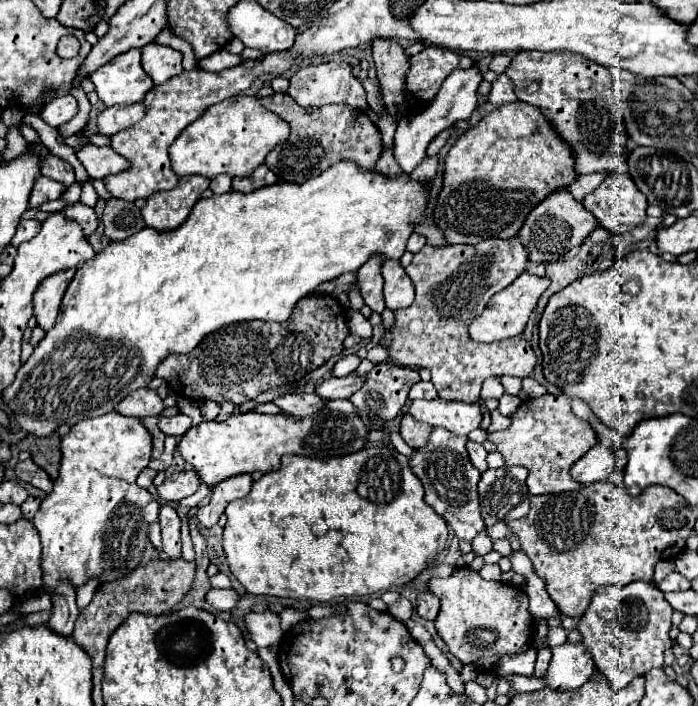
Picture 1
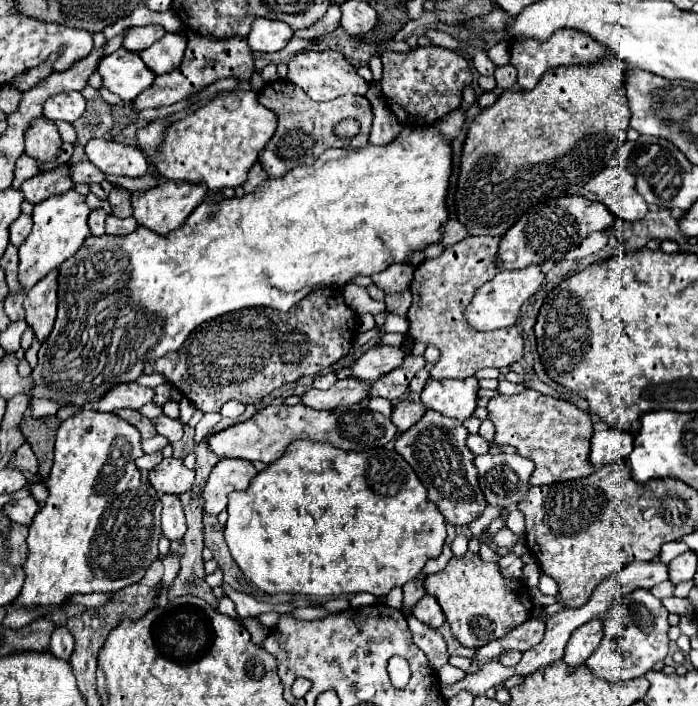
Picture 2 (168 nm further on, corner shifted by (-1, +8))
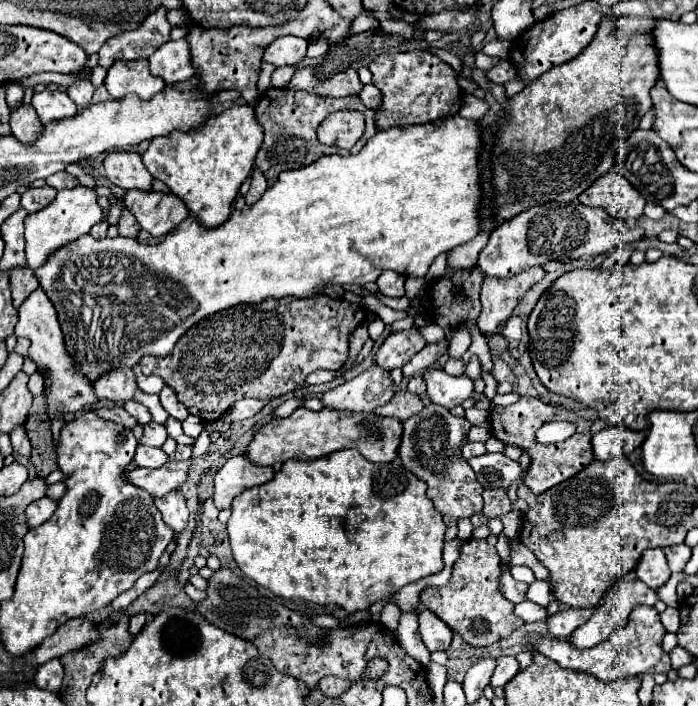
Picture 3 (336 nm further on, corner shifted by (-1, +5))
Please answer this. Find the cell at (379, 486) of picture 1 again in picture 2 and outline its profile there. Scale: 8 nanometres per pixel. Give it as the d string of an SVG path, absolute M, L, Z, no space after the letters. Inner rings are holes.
M294 440L284 454L268 464L260 474L256 474L250 486L242 492L232 492L228 502L228 522L224 526L224 536L230 548L230 554L248 582L268 594L290 592L290 594L314 594L314 596L338 596L338 594L358 594L372 592L374 596L388 594L394 586L404 586L408 580L416 578L416 574L424 568L426 560L440 556L444 540L446 540L446 520L438 512L436 504L426 498L426 488L410 468L410 464L392 448L394 442L382 446L380 450L368 452L344 452L334 448L328 442L312 442L312 440Z

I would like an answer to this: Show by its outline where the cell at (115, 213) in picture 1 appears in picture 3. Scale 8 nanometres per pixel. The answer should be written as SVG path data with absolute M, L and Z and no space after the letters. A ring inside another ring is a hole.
M120 199L120 205L122 205L122 217L120 217L120 223L118 223L118 233L124 235L124 237L136 239L138 233L140 233L140 225L138 225L138 221L134 219L134 215L124 207L122 199Z

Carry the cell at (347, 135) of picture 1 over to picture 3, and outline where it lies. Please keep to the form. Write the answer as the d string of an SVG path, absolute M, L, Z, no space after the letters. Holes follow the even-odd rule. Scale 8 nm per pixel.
M268 89L256 105L256 119L264 129L264 141L260 145L260 151L256 155L256 167L264 173L264 177L268 179L268 185L274 185L278 175L282 171L288 169L300 169L306 167L310 163L314 163L318 157L322 155L346 155L350 151L344 149L336 149L336 147L326 147L316 139L316 129L322 123L324 117L328 117L334 111L340 109L358 109L366 115L366 131L364 135L358 139L358 143L350 149L352 153L360 153L360 149L366 145L366 141L376 133L374 129L374 111L368 109L358 97L340 97L340 99L332 99L332 97L318 97L306 91L288 91L288 89Z

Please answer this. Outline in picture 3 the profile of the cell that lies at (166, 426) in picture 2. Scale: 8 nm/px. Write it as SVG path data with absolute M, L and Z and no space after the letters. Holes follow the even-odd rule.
M150 421L150 423L144 425L144 435L142 435L140 443L142 445L150 445L150 447L162 447L164 441L166 441L166 437L168 437L166 427Z

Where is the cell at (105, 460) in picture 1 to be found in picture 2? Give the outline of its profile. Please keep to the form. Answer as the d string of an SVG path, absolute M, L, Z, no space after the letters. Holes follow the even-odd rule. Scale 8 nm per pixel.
M78 410L60 424L56 434L54 466L44 482L50 496L30 524L30 554L24 562L26 582L14 602L16 606L64 604L72 594L116 592L144 578L150 564L158 558L162 502L156 492L140 492L148 488L142 484L140 470L134 464L134 460L142 454L140 432L116 414Z

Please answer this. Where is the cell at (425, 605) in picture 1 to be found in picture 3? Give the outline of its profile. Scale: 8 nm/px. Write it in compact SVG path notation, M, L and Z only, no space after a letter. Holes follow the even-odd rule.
M424 609L418 619L420 619L418 631L428 651L446 651L452 641L452 629L428 609Z

